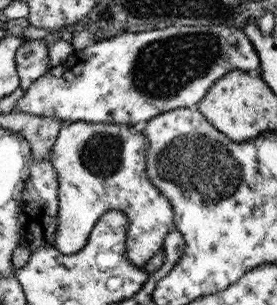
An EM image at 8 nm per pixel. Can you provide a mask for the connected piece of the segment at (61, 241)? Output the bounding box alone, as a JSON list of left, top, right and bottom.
[52,122,175,268]

